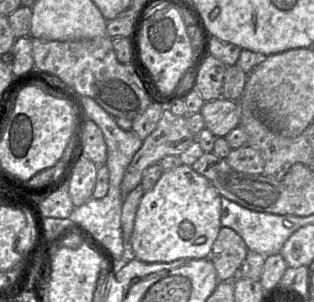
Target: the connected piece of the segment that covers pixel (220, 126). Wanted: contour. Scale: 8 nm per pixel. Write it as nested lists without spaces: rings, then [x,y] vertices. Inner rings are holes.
[[[217,98],[203,104],[201,110],[205,128],[216,137],[225,137],[230,131],[239,126],[238,101]]]

